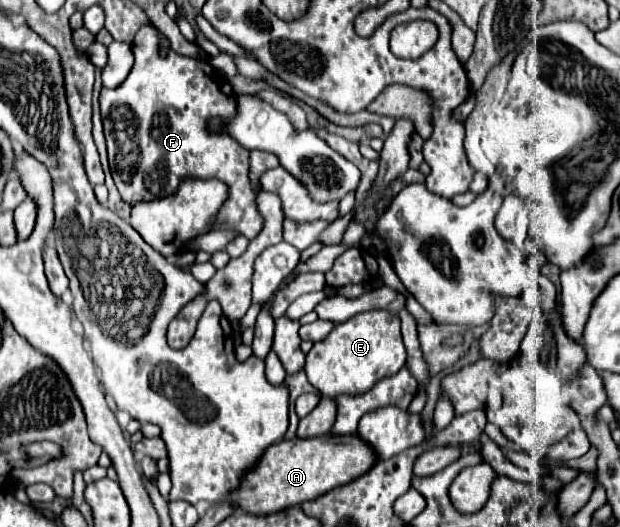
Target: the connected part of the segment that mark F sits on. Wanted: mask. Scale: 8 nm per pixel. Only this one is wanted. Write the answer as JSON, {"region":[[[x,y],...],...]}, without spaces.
{"region":[[[150,24],[138,30],[132,42],[132,50],[136,50],[136,64],[128,78],[118,88],[102,88],[100,92],[100,110],[108,144],[110,170],[122,200],[128,204],[138,204],[142,200],[170,196],[176,192],[182,178],[218,178],[228,186],[230,196],[228,202],[224,202],[224,210],[220,210],[220,226],[216,228],[232,228],[248,240],[256,238],[264,226],[264,218],[256,208],[256,188],[248,178],[250,152],[238,146],[238,142],[230,140],[226,134],[210,134],[206,128],[208,118],[232,116],[236,112],[236,94],[230,82],[224,76],[216,76],[216,68],[202,60],[180,56],[174,50],[168,50],[168,54],[162,56],[158,30]]]}

